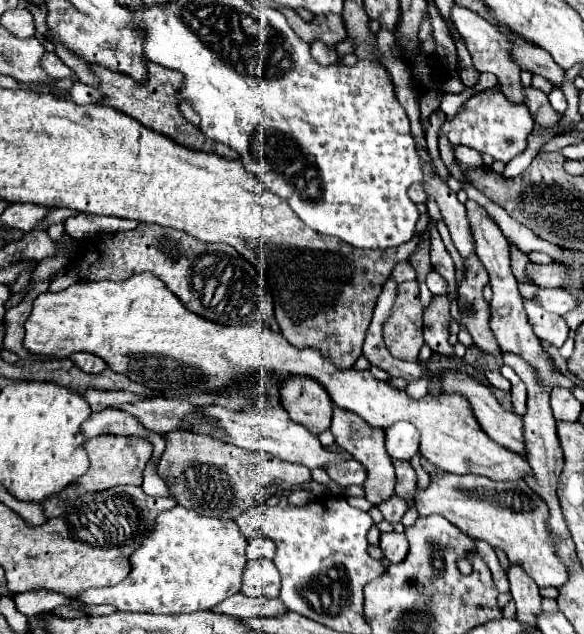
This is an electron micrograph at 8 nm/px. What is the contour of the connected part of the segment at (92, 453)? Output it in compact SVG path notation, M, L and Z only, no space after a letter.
M99 435L93 439L85 441L85 451L89 457L89 469L85 473L85 477L79 477L79 481L73 481L73 485L69 485L67 489L43 499L41 507L47 519L57 517L65 511L67 503L81 497L87 491L105 491L111 489L115 485L141 485L143 481L143 469L147 465L147 461L151 459L151 449L153 445L145 439L145 437L123 437L123 435Z

